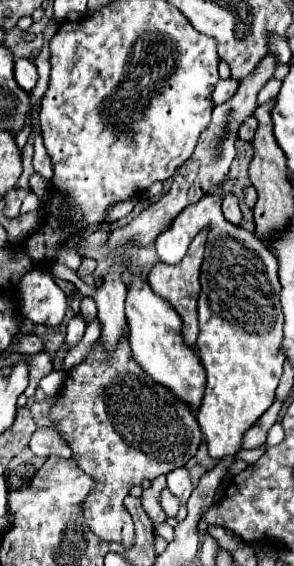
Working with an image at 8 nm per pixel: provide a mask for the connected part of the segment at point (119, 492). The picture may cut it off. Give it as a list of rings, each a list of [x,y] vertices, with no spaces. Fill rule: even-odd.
[[[126,339],[118,345],[114,355],[106,357],[106,353],[102,351],[104,349],[96,343],[86,361],[66,375],[66,383],[56,395],[56,403],[50,409],[50,419],[68,441],[72,449],[72,459],[76,459],[78,465],[96,481],[96,487],[84,501],[86,525],[100,539],[120,541],[124,547],[130,547],[134,545],[134,523],[124,507],[126,493],[130,491],[130,487],[140,485],[144,479],[156,479],[186,465],[196,455],[202,435],[198,421],[190,413],[190,409],[186,409],[186,405],[176,397],[172,397],[168,389],[162,389],[162,385],[154,383],[136,365]]]

